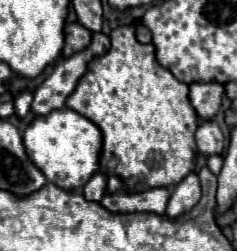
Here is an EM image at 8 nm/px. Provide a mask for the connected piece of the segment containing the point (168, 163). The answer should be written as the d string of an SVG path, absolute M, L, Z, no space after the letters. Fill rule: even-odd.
M123 25L123 27L117 27L111 31L111 49L101 55L101 57L93 57L87 65L87 73L79 79L75 91L67 97L67 107L75 109L77 113L81 113L83 117L91 119L97 127L101 127L101 133L103 133L103 151L101 151L101 161L99 161L99 171L105 173L105 175L117 175L123 179L123 185L127 191L131 193L139 193L139 191L145 191L145 189L151 189L151 187L175 187L185 175L189 175L193 169L195 169L195 131L197 131L197 113L195 109L191 107L191 101L189 101L189 87L185 83L181 83L179 79L175 79L165 67L161 67L155 59L155 47L153 43L139 43L137 37L135 37L135 27L133 25Z

